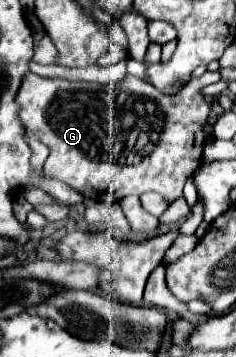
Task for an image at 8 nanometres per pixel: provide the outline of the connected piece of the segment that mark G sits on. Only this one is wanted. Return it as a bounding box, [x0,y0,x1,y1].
[16,70,220,203]

